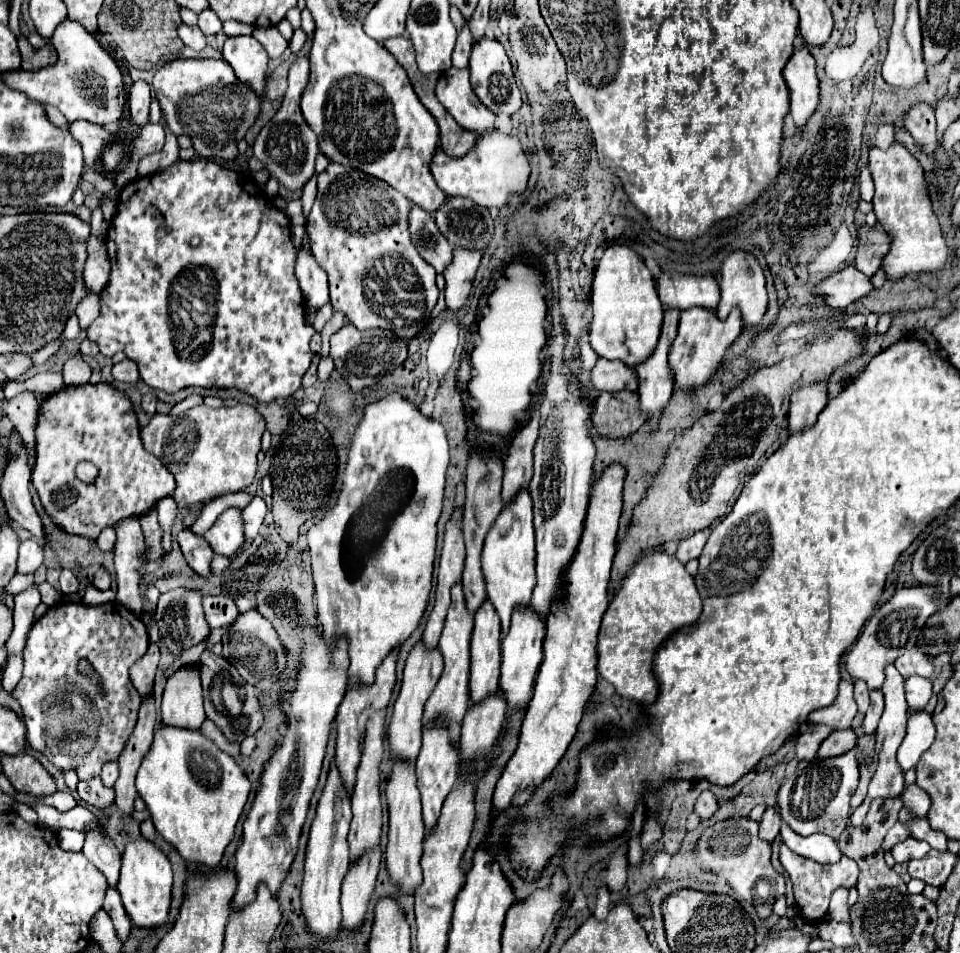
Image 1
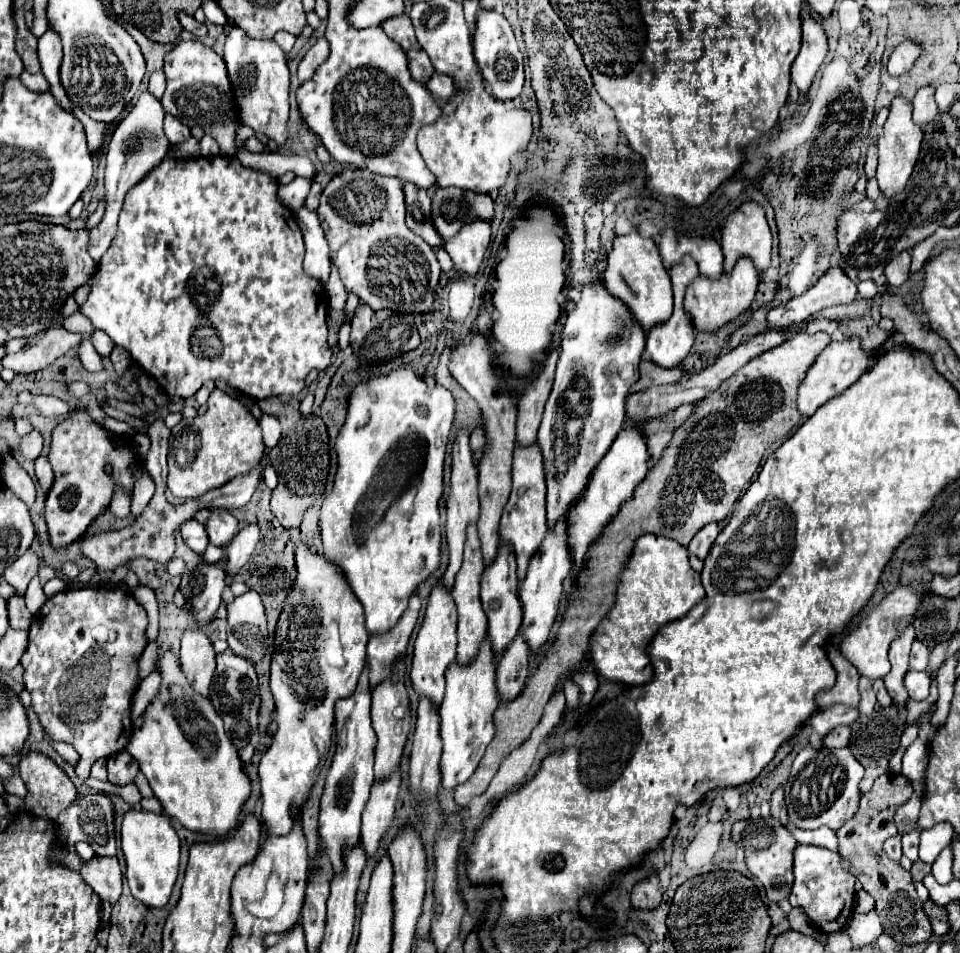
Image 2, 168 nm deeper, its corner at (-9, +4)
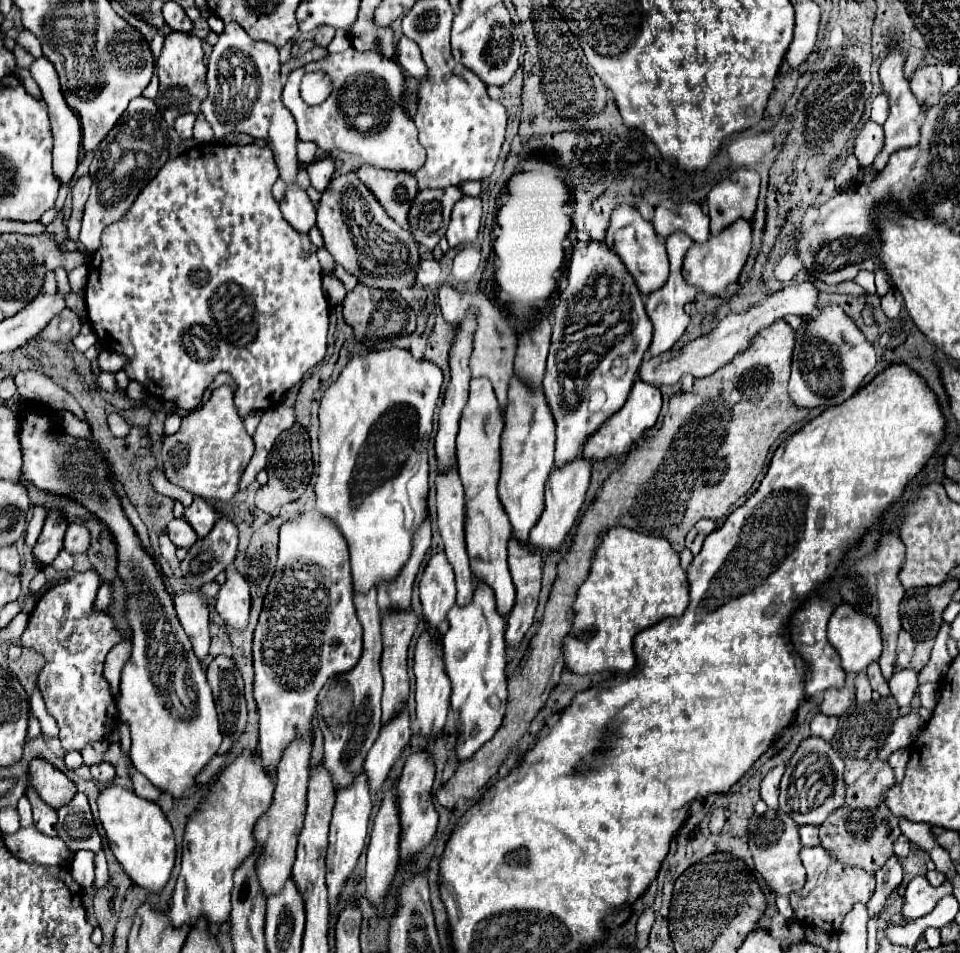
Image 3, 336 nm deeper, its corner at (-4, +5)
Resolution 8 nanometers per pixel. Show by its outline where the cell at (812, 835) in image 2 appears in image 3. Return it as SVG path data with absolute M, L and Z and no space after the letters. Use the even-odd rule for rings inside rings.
M803 825L799 828L801 834L801 842L803 846L815 846L819 844L818 827L814 825Z

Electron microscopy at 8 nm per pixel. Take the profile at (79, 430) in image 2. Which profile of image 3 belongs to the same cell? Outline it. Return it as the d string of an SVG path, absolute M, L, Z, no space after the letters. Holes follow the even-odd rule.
M59 512L47 514L43 532L33 548L33 558L39 566L49 566L55 560L55 556L63 548L65 530L67 530L67 522L65 522L63 514L59 514Z

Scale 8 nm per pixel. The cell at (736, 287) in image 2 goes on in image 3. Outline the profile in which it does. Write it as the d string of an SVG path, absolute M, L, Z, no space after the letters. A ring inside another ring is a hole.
M737 220L735 224L731 224L731 228L725 228L723 232L719 232L719 236L709 234L707 244L695 244L695 242L691 244L683 260L683 276L689 284L701 288L703 292L719 294L731 282L737 280L749 256L749 248L751 248L751 222Z

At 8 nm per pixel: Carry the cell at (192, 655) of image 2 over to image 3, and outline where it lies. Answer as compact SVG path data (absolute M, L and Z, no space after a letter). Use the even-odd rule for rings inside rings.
M217 582L203 584L199 590L175 594L175 610L179 622L193 642L193 652L203 660L209 654L209 598L219 592Z

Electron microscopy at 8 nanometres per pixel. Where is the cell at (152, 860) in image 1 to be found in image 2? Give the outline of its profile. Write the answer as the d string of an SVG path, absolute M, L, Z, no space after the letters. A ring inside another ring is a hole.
M130 809L122 821L122 851L126 857L126 879L132 895L146 907L162 909L178 877L180 859L180 839L170 825L168 815L154 815L142 809Z

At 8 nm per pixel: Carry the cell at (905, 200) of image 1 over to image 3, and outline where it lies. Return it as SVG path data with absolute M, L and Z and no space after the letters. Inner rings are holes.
M891 34L891 38L887 38L887 56L883 58L881 66L879 66L879 74L881 74L881 84L883 84L883 90L885 94L889 96L889 106L891 106L891 112L889 112L889 118L887 122L883 124L883 130L885 130L885 142L883 142L883 148L881 152L877 154L875 162L873 162L873 168L877 172L881 172L889 160L889 156L893 152L897 152L899 148L907 148L907 146L913 146L917 140L919 140L919 114L921 114L921 106L919 102L915 100L911 88L909 88L909 80L903 76L903 64L905 64L905 54L899 50L897 46L897 38Z

